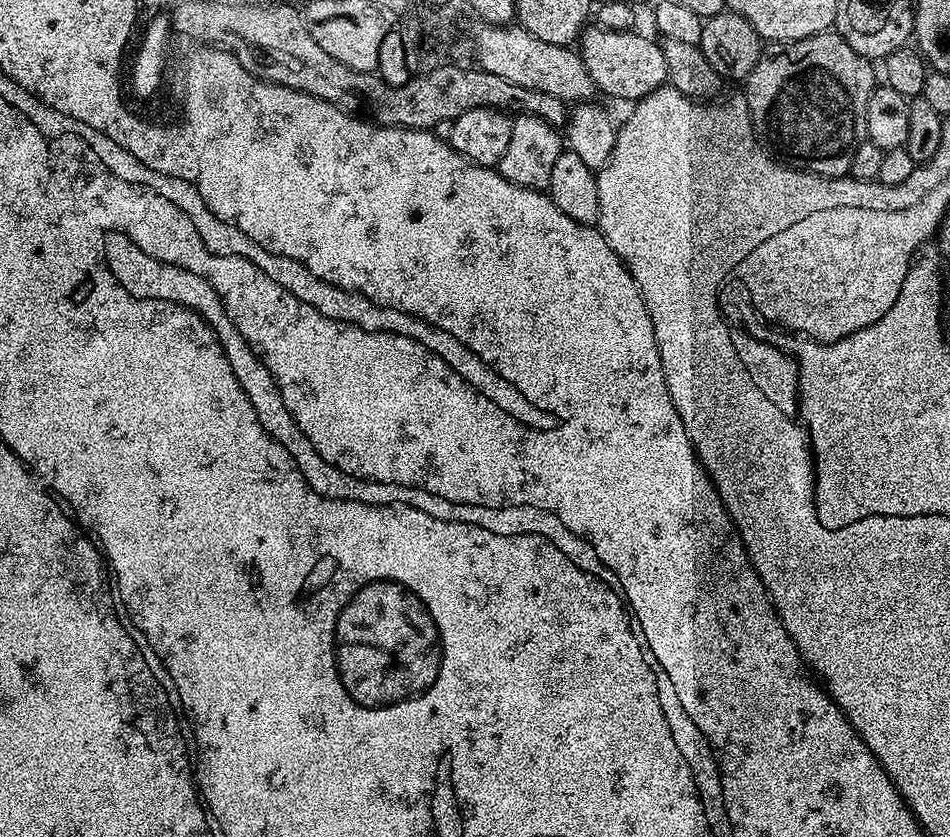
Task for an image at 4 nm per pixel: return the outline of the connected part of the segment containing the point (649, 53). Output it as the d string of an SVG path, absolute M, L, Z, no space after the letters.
M599 26L585 27L578 37L578 51L597 93L605 92L616 100L635 102L665 87L668 71L661 45L648 36L639 36L636 30L615 32Z

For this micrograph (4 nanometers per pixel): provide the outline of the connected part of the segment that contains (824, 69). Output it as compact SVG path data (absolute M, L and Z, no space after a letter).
M835 30L819 32L810 38L802 38L801 40L776 42L771 46L765 47L763 51L761 51L754 70L750 70L750 74L746 77L746 83L743 85L745 88L742 88L743 95L748 98L748 112L752 116L752 126L756 129L757 136L760 137L761 141L763 141L777 157L791 162L802 172L812 172L816 176L849 175L852 171L852 163L854 162L854 150L858 150L858 146L868 140L868 131L866 130L866 106L870 102L870 94L878 87L878 72L877 69L875 72L872 68L875 68L873 61L866 59L862 54L858 54L858 50L854 50L850 47L845 40L842 39L839 32Z

